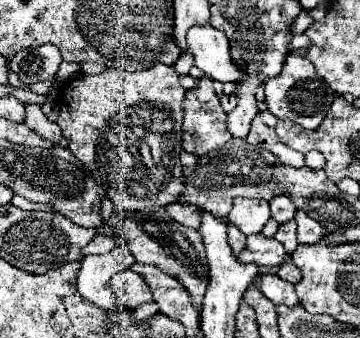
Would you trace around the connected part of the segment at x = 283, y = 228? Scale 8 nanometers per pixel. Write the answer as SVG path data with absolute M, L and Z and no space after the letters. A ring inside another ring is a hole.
M291 220L287 224L281 224L279 230L277 230L277 234L275 234L275 240L279 240L283 244L283 248L285 248L287 254L291 254L297 248L295 228L297 228L297 224L295 224L295 220Z

